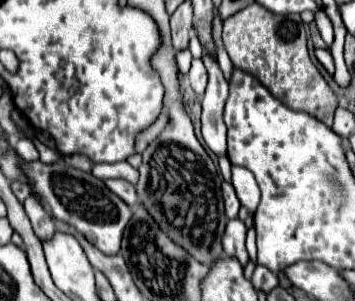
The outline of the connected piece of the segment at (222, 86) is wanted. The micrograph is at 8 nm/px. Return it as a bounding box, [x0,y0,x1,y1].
[201,53,229,155]

